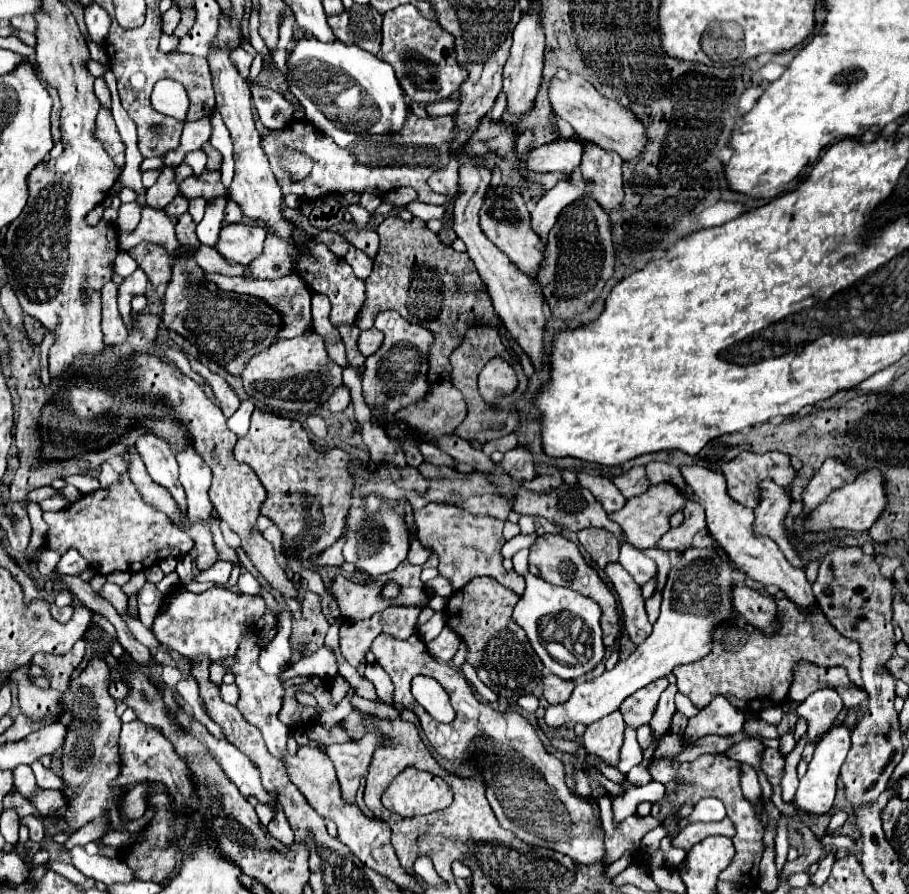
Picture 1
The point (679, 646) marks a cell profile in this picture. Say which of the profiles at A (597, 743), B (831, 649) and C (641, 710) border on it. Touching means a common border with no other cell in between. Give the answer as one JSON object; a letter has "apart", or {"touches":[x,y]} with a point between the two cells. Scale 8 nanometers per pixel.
{"A":{"touches":[602,716]},"B":{"touches":[702,656]},"C":{"touches":[643,687]}}

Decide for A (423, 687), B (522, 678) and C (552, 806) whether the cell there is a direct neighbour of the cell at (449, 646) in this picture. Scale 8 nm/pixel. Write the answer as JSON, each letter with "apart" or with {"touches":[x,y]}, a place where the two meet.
{"A":"apart","B":{"touches":[453,632]},"C":{"touches":[433,657]}}

